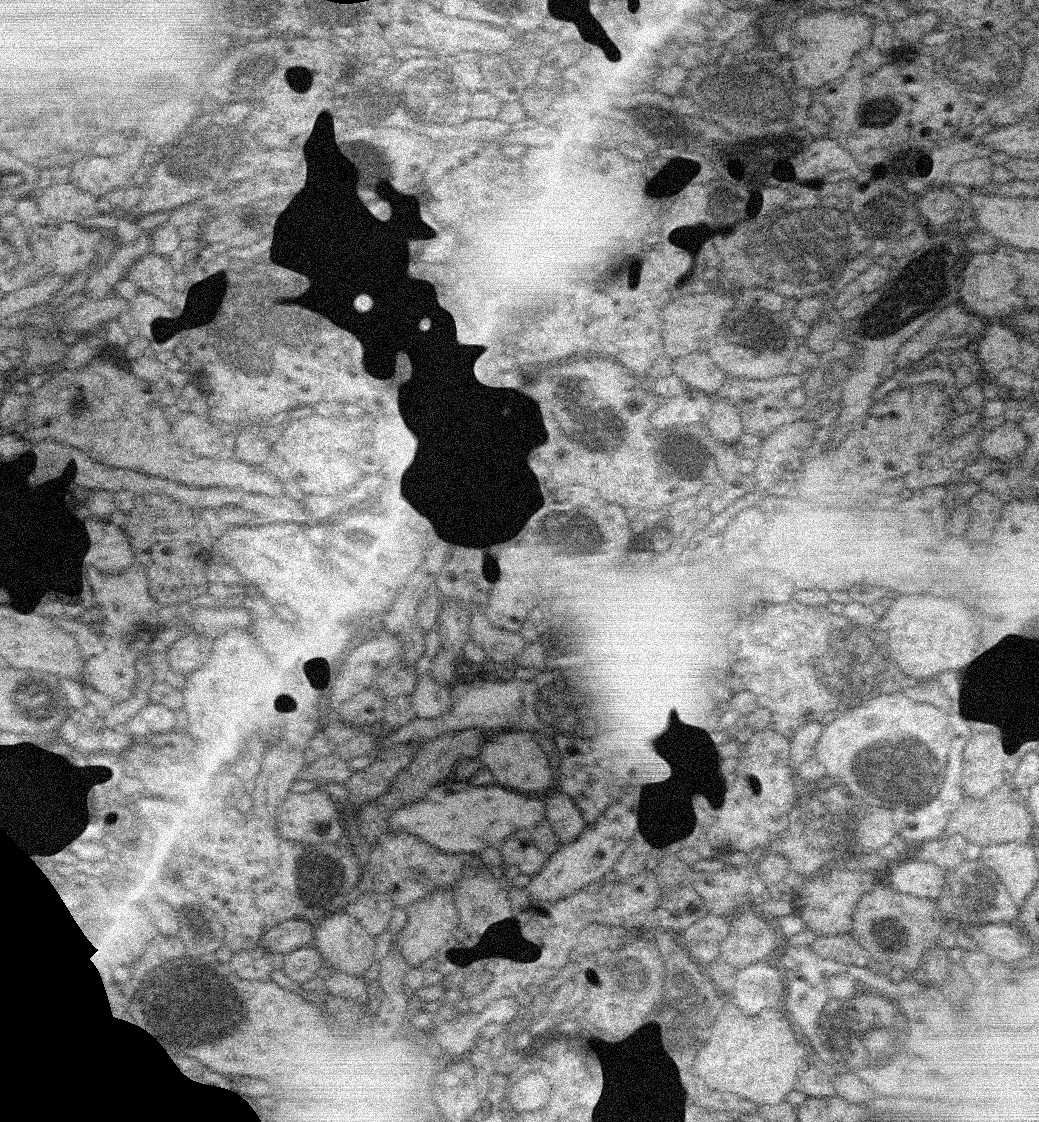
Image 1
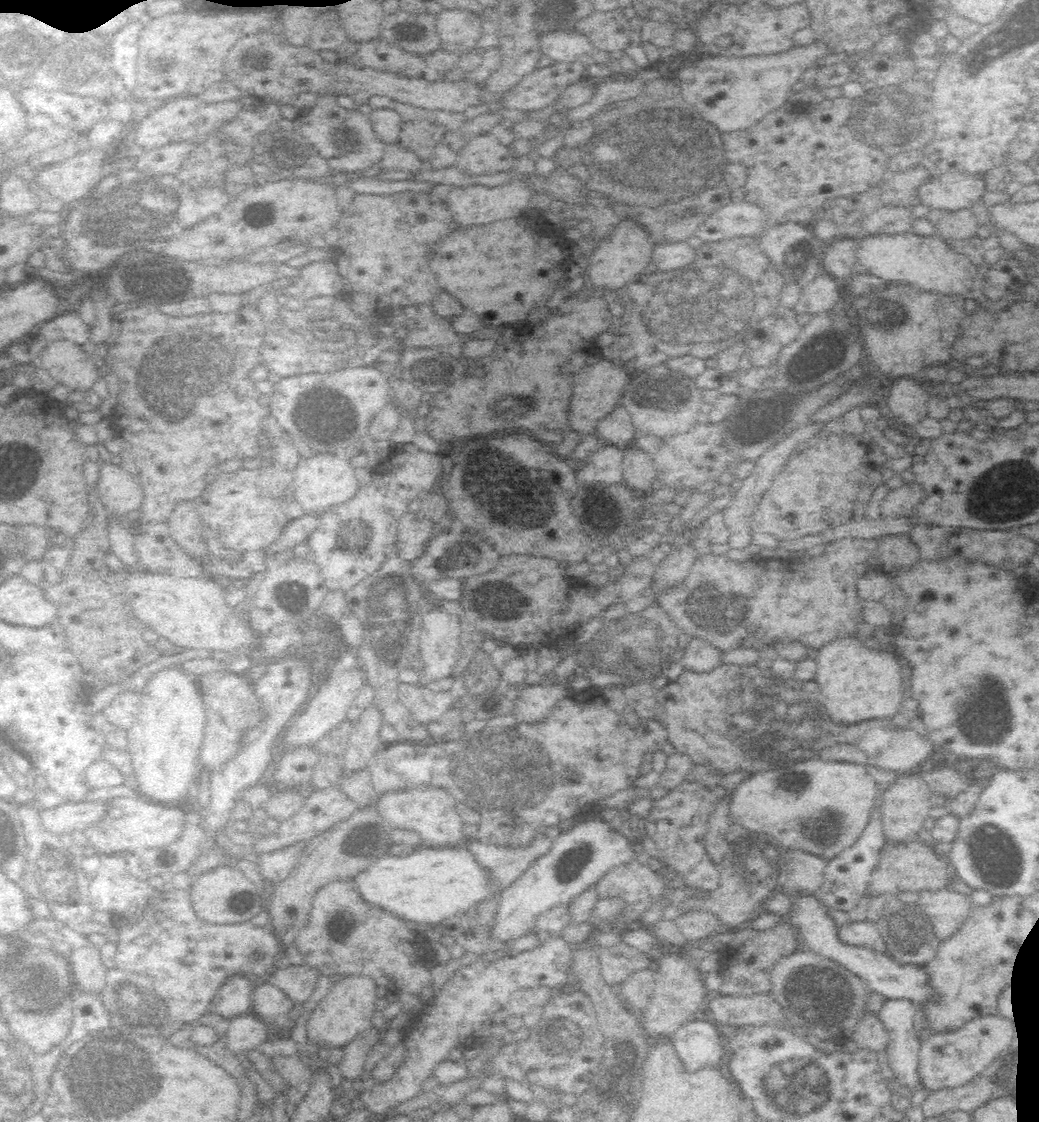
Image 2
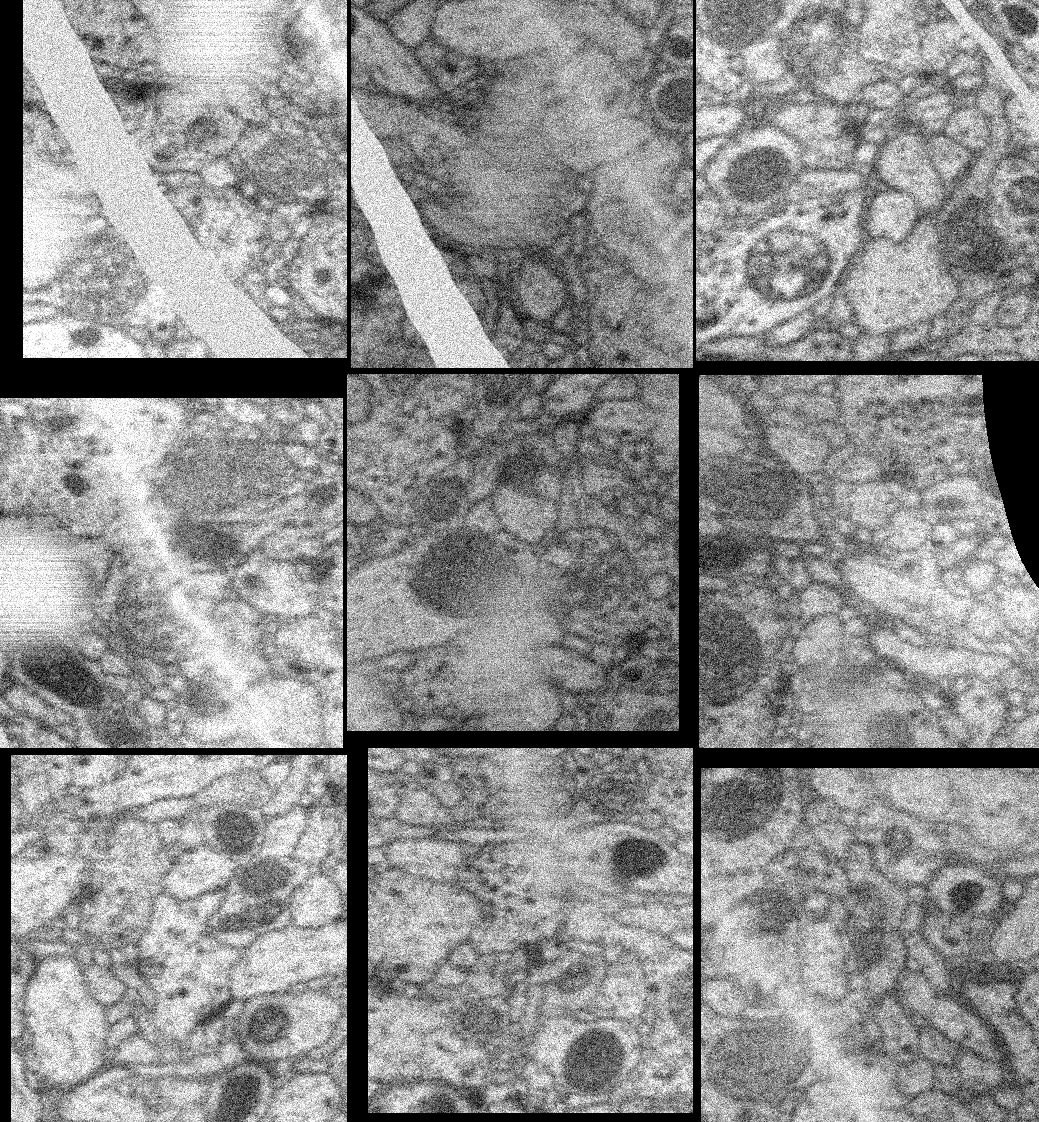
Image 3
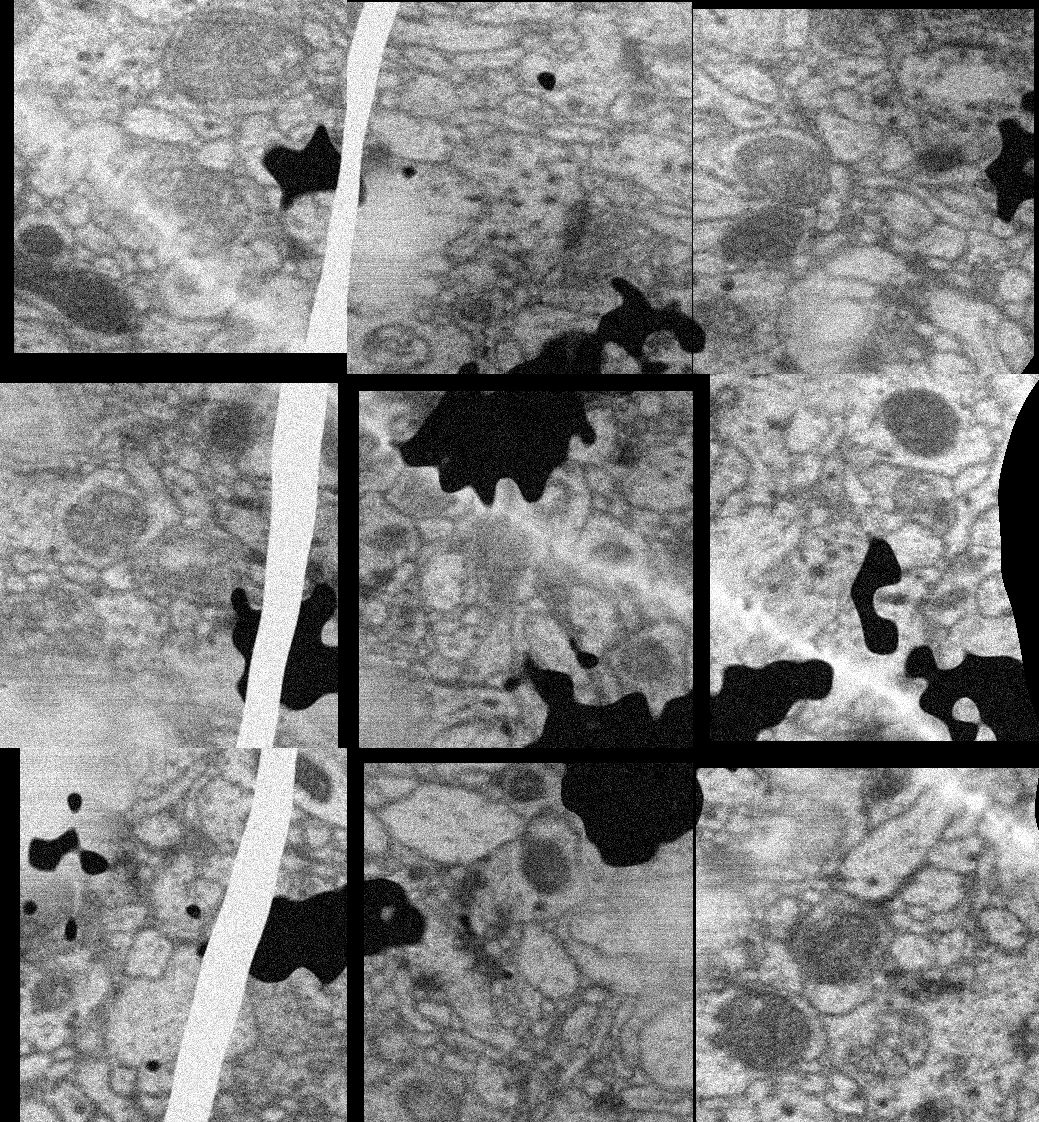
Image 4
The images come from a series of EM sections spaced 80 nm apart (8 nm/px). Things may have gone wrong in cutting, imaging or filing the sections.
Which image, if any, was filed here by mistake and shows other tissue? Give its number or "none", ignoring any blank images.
none

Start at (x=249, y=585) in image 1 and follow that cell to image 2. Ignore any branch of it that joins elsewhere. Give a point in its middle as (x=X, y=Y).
(x=231, y=707)

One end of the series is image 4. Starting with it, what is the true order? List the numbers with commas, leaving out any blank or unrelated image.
4, 2, 3, 1

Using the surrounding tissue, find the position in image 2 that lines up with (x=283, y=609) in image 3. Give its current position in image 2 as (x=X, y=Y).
(x=605, y=289)

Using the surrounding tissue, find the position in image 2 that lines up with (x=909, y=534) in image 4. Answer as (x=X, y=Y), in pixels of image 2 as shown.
(x=14, y=587)

